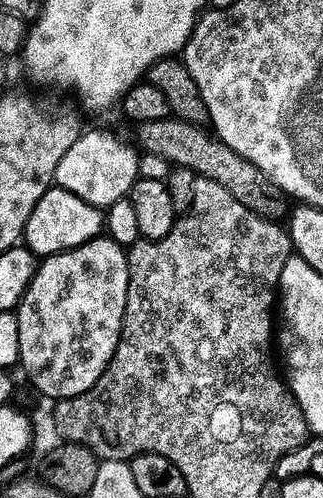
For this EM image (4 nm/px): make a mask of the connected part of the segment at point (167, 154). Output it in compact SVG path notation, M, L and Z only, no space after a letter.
M164 120L143 123L137 131L139 131L137 138L142 146L140 149L145 154L162 157L163 160L169 162L170 167L177 169L178 166L181 170L190 170L193 176L210 178L215 180L215 184L223 184L223 188L227 188L227 192L231 192L231 196L235 196L239 204L251 208L251 212L255 212L260 218L281 220L281 217L283 219L286 217L291 206L287 195L263 172L259 172L255 164L239 156L239 152L235 152L220 138L212 133L207 134L206 129L189 122Z

